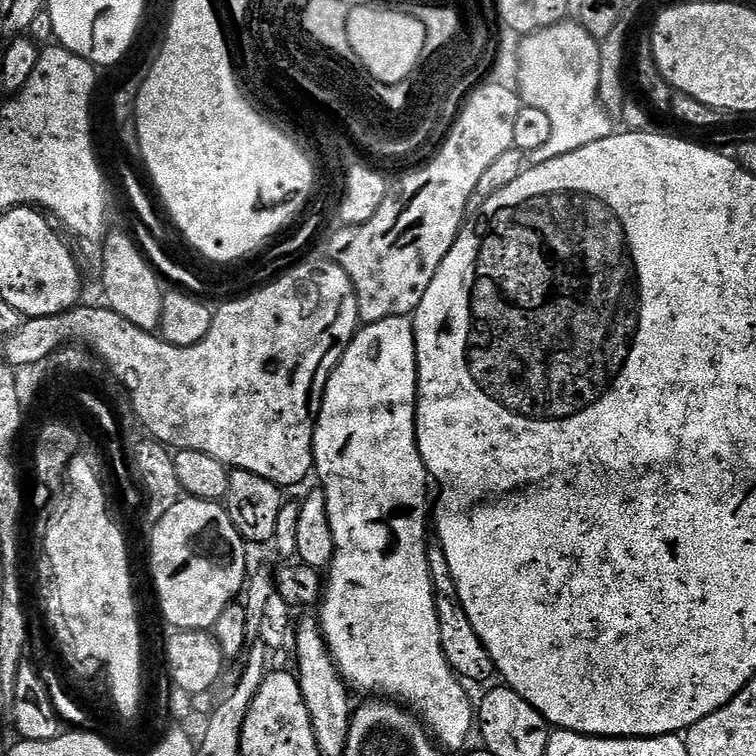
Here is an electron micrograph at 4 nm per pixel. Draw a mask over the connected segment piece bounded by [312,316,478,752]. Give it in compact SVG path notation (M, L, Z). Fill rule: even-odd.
M395 316L394 318L382 318L382 322L374 322L373 324L364 324L363 327L357 331L356 336L350 342L350 346L342 354L342 358L338 362L338 366L330 374L330 378L326 382L326 390L324 391L324 397L322 398L322 406L320 407L320 413L316 419L316 429L314 430L314 442L312 443L312 458L314 461L314 472L318 477L320 475L320 480L322 483L322 491L326 494L326 506L328 507L328 517L330 518L330 530L334 534L334 558L332 563L326 572L326 583L323 585L323 595L322 599L318 604L318 611L320 610L320 616L318 615L318 623L321 632L324 635L324 640L328 644L328 649L332 653L332 657L335 660L336 666L340 671L340 675L353 689L361 688L364 692L372 692L379 694L384 698L395 698L397 701L403 702L415 715L419 716L421 720L424 721L425 728L428 729L429 733L438 741L439 747L441 749L456 752L464 743L468 740L468 735L473 735L474 725L478 720L478 712L474 707L474 700L468 697L468 692L466 689L465 681L461 680L457 676L456 671L452 669L451 665L448 664L446 654L442 648L442 638L440 637L440 627L438 626L438 610L436 609L436 591L432 585L432 575L430 574L430 562L428 561L428 545L430 543L429 537L426 538L424 535L429 535L430 532L430 496L428 500L428 484L430 488L430 477L428 474L428 468L424 464L424 459L419 450L419 444L416 441L416 387L418 386L418 362L416 361L416 339L414 338L414 326L412 325L412 320L406 316Z

